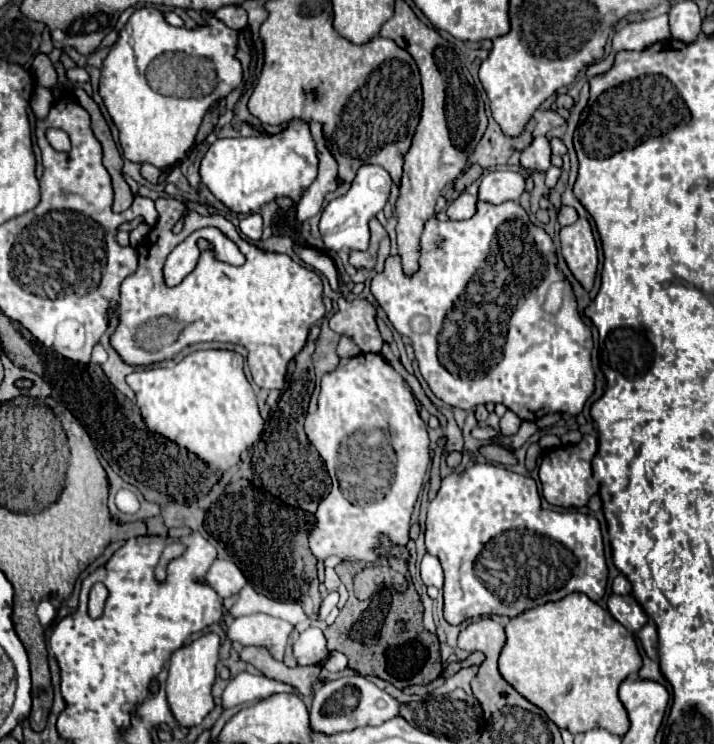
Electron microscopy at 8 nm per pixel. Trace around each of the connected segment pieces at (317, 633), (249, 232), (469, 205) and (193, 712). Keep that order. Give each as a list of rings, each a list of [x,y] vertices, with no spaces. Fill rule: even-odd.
[[[311,626],[305,632],[299,634],[299,640],[293,644],[293,654],[297,658],[299,666],[311,666],[311,664],[323,664],[329,656],[325,646],[325,636],[321,628]]]
[[[247,214],[241,218],[239,222],[239,228],[241,232],[251,238],[251,240],[259,240],[261,238],[261,230],[263,230],[263,224],[261,224],[261,214]]]
[[[463,192],[457,200],[453,200],[447,208],[447,216],[451,220],[465,220],[465,218],[471,218],[475,212],[475,196]]]
[[[207,632],[201,638],[181,646],[173,652],[167,676],[167,702],[179,726],[197,726],[203,718],[213,710],[211,686],[215,682],[215,668],[219,662],[219,636],[215,632]]]

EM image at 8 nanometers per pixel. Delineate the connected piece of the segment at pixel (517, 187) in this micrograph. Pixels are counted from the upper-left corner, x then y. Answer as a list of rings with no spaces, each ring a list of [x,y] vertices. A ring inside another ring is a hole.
[[[493,170],[483,174],[479,198],[491,204],[519,200],[525,192],[525,178],[517,170]]]

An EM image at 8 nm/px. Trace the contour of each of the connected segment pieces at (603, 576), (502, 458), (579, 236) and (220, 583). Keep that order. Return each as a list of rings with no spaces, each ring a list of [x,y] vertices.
[[[477,464],[471,466],[465,474],[451,474],[441,482],[441,488],[437,492],[437,496],[431,500],[429,508],[427,508],[427,528],[425,528],[425,546],[427,552],[437,556],[443,570],[445,570],[445,584],[443,584],[443,616],[449,624],[457,626],[465,620],[477,618],[477,616],[505,616],[505,618],[515,618],[519,614],[523,614],[525,610],[531,610],[539,604],[547,604],[547,602],[557,602],[563,600],[565,596],[573,594],[573,592],[583,592],[587,594],[591,600],[599,602],[605,596],[605,588],[607,588],[607,562],[605,562],[605,554],[603,554],[603,538],[601,538],[601,528],[599,522],[589,516],[589,514],[579,514],[579,512],[555,512],[555,510],[543,510],[541,508],[541,498],[537,492],[537,484],[533,478],[529,476],[521,476],[515,472],[509,472],[505,468],[497,468],[491,464]]]
[[[487,445],[485,448],[480,448],[479,452],[489,462],[492,460],[503,465],[513,465],[517,462],[513,451],[499,445]]]
[[[579,218],[575,224],[561,228],[559,238],[561,254],[569,270],[585,290],[591,290],[597,272],[597,248],[587,218]]]
[[[215,560],[211,564],[205,580],[221,598],[239,594],[241,588],[247,584],[243,572],[237,568],[237,564],[233,560]]]

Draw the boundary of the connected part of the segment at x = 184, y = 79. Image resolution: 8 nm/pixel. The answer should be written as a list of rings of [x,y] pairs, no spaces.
[[[143,6],[131,14],[129,22],[119,32],[119,40],[103,64],[99,92],[113,124],[119,130],[119,144],[127,160],[141,164],[149,162],[161,170],[169,170],[185,158],[205,112],[241,84],[243,68],[237,60],[239,32],[215,18],[209,10],[203,10],[203,14],[205,24],[189,30],[183,26],[169,26],[157,8]]]

